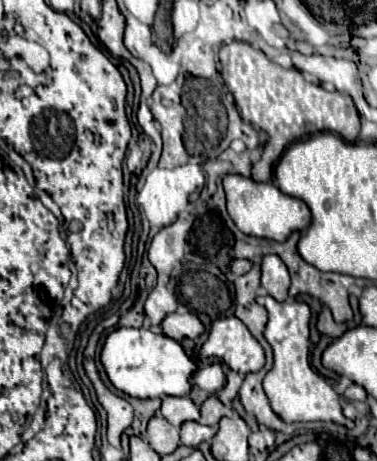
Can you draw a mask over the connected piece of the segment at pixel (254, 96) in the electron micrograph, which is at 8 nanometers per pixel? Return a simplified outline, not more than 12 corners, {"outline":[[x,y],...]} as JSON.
{"outline":[[246,42],[220,74],[248,124],[268,134],[256,182],[296,140],[356,142],[350,96],[308,82]]}

